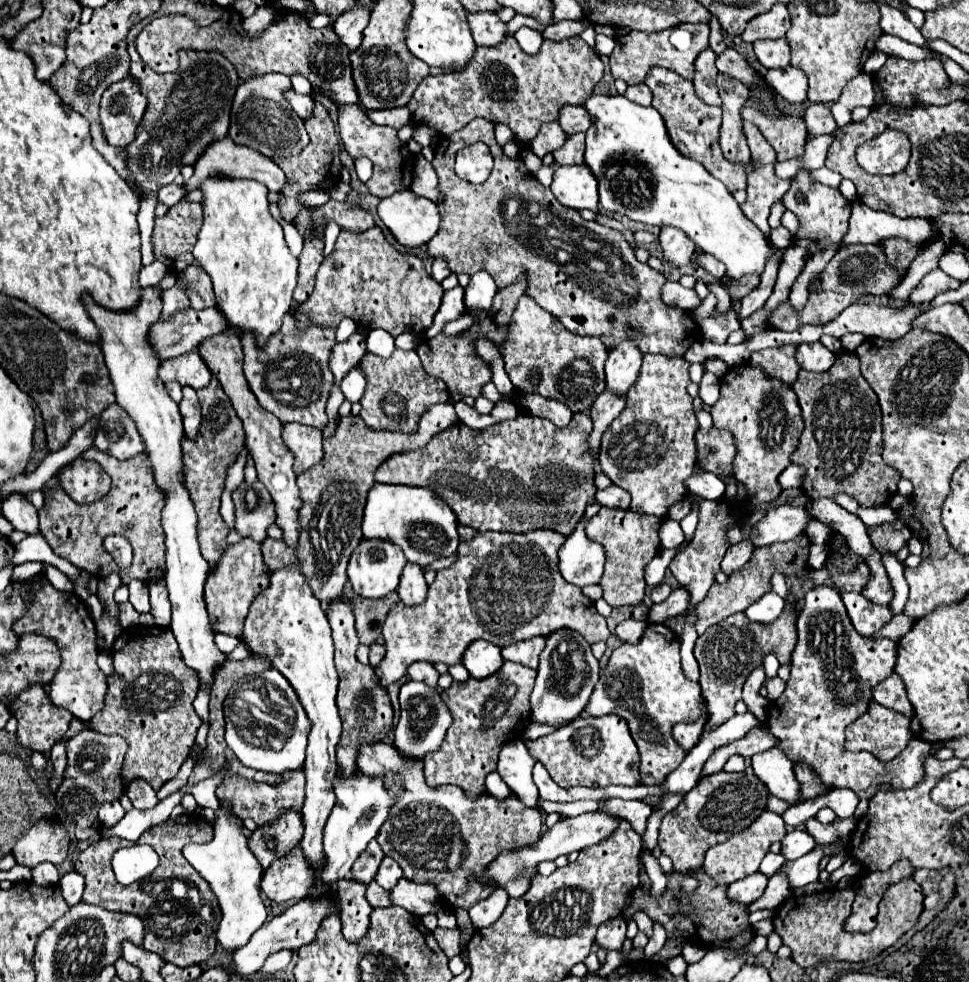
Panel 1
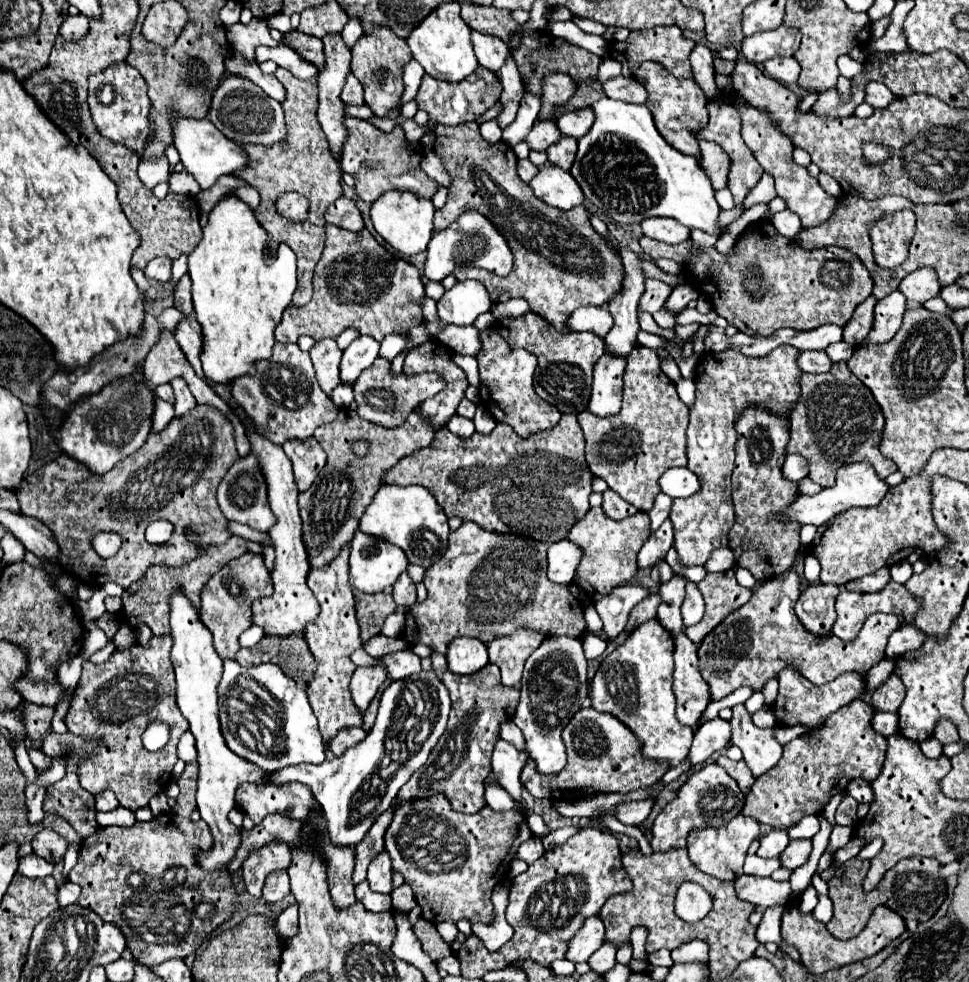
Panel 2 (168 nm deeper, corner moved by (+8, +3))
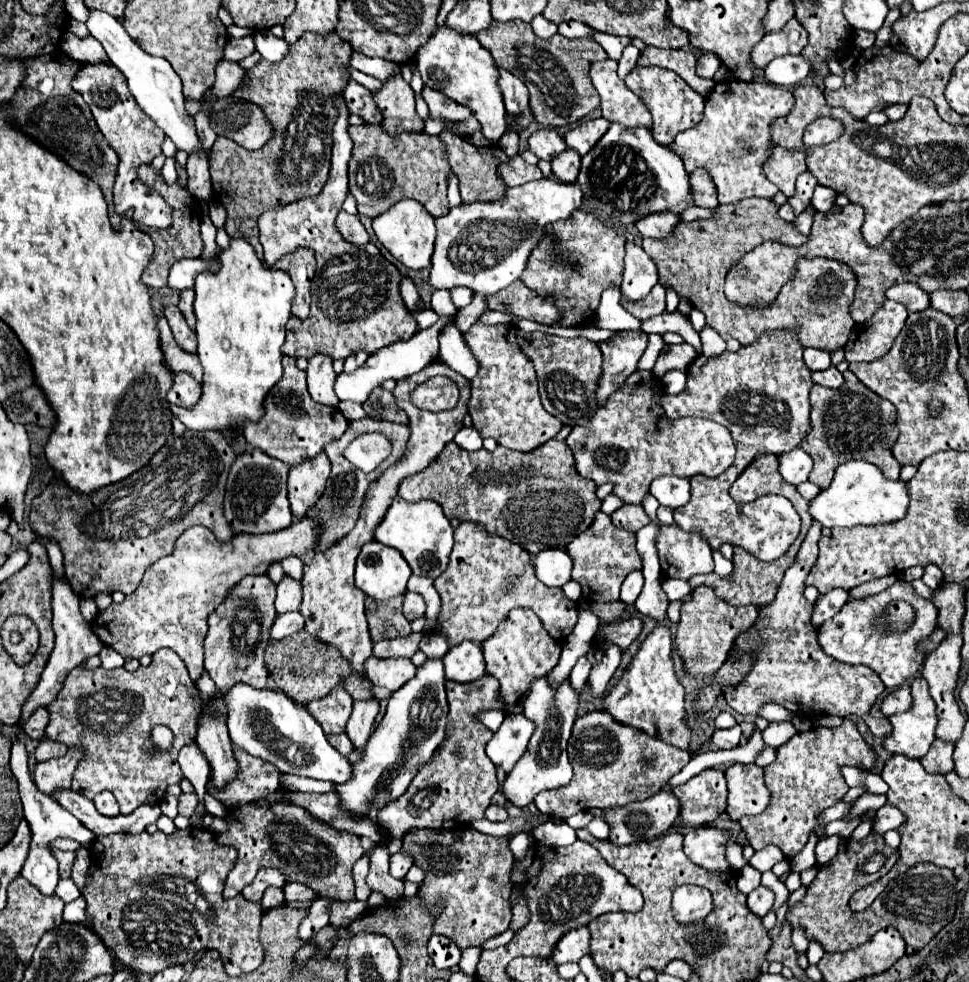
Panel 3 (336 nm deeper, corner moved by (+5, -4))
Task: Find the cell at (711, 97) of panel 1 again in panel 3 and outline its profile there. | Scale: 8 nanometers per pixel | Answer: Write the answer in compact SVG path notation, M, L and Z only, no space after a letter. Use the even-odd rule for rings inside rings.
M705 52L699 60L697 60L697 74L701 78L713 78L713 74L719 70L721 66L721 60L719 56L711 54L711 52Z

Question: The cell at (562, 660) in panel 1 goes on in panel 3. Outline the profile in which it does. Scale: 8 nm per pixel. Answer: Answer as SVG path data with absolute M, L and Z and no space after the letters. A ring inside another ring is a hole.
M547 674L539 676L535 682L531 682L527 700L523 704L523 714L527 716L527 720L531 720L535 724L535 732L529 740L525 754L515 764L515 768L507 774L507 778L501 786L501 792L515 806L523 808L529 802L533 802L535 794L569 784L569 780L573 776L573 768L567 758L567 740L571 736L571 728L573 728L573 722L579 712L579 702L581 702L581 692L577 692L571 686L569 678L563 680L557 688L553 688L549 684Z

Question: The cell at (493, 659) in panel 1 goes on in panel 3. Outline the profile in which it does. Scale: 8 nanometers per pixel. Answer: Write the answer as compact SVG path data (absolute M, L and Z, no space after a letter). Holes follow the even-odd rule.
M463 642L449 648L443 656L445 676L453 682L473 682L485 674L485 660L481 646L475 642Z

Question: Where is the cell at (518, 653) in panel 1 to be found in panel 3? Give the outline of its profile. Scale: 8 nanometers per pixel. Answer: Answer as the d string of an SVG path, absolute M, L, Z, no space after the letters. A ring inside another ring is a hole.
M515 608L509 612L509 618L503 622L503 626L499 626L499 630L483 642L483 654L487 662L487 674L495 676L501 684L501 696L507 702L507 712L519 714L523 712L523 700L531 680L557 666L561 646L543 630L543 624L533 610Z

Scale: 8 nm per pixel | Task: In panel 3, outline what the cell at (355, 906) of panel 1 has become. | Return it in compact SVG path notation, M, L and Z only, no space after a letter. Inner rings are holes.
M245 804L243 808L231 810L225 818L231 824L231 828L229 832L215 836L215 840L219 844L233 846L239 852L235 868L229 872L225 880L225 898L237 896L255 878L257 870L265 866L281 870L289 882L307 884L323 898L355 898L353 866L365 854L355 834L333 830L329 824L313 818L309 812L293 804L275 804L271 808Z

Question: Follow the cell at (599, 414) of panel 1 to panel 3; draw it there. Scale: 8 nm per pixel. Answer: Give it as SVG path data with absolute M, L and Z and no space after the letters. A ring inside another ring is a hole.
M625 332L623 336L601 342L599 348L603 352L603 372L599 376L597 404L603 406L625 384L627 376L637 370L637 362L647 348L647 334Z

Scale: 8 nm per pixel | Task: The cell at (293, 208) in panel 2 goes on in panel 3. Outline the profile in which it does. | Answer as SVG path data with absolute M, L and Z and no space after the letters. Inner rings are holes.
M335 94L333 104L339 114L333 126L331 172L323 192L315 198L301 198L285 204L283 208L265 212L259 218L259 232L267 266L275 266L281 256L299 246L313 248L317 256L317 274L311 284L311 314L305 320L289 318L287 338L281 346L281 352L293 358L311 358L319 352L331 356L333 360L347 358L359 350L373 354L387 344L411 338L419 330L417 320L401 298L399 284L403 274L395 268L395 264L391 264L375 244L369 242L365 246L355 246L343 240L335 228L335 216L341 210L347 194L347 162L351 156L353 140L347 132L349 108L343 96Z

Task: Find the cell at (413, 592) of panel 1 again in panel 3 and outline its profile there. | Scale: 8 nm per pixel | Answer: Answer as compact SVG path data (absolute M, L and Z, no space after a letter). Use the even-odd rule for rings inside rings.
M407 592L403 596L403 614L407 620L415 620L419 616L425 614L425 600L421 594L415 592Z

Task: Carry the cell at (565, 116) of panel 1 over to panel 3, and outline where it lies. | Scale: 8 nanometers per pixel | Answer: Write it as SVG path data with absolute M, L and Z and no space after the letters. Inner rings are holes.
M591 118L591 120L575 126L573 130L569 130L565 134L565 144L567 144L567 148L577 150L583 156L595 146L595 142L603 136L603 132L607 132L607 128L609 128L609 120Z

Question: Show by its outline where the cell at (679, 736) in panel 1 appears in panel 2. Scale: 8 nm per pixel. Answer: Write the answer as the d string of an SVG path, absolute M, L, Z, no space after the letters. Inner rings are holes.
M684 633L676 635L674 641L674 693L678 699L676 717L684 725L698 727L700 715L710 703L710 691L698 667L698 645Z

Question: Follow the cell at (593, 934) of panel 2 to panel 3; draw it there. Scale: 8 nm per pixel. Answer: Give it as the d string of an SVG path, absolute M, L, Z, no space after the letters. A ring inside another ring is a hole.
M577 928L567 932L567 936L563 936L555 950L553 950L553 960L557 964L565 964L565 962L579 962L585 954L591 954L591 932L587 932L587 928Z

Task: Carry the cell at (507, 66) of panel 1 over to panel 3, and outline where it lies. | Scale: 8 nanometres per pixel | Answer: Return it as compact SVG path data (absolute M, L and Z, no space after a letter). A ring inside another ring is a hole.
M423 88L423 98L429 106L429 112L433 118L447 118L447 120L467 120L471 118L471 110L463 108L463 104L455 104L455 100L447 100L447 96L431 90L431 88Z

